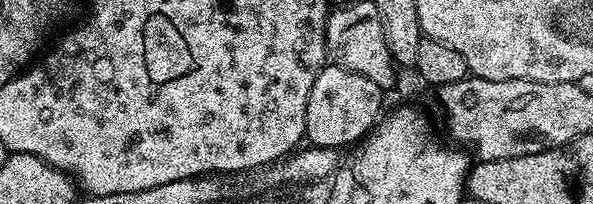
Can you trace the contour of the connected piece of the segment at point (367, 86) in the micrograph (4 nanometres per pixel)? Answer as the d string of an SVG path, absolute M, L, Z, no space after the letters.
M333 65L323 67L312 85L312 93L308 93L305 138L323 149L346 147L366 139L383 114L382 95L383 88L360 73Z

